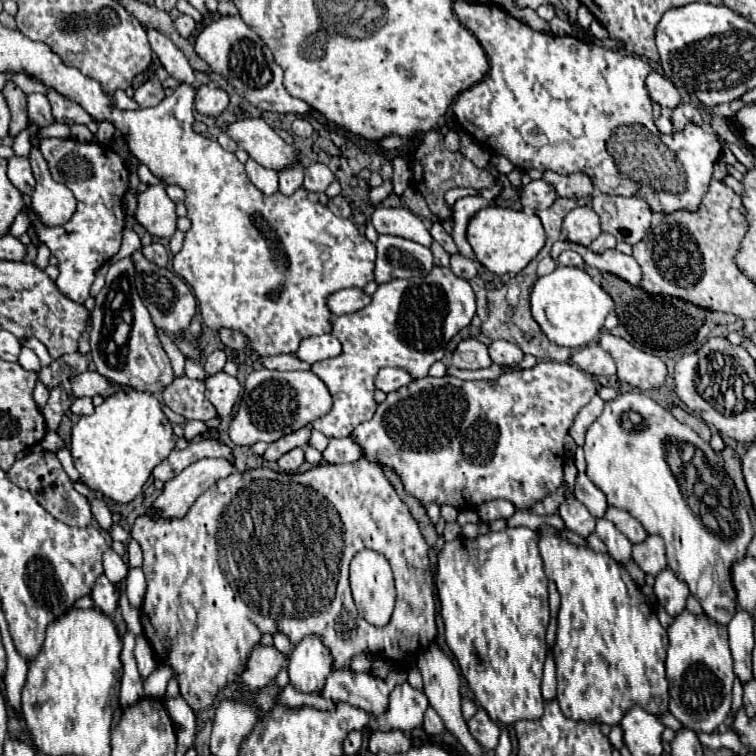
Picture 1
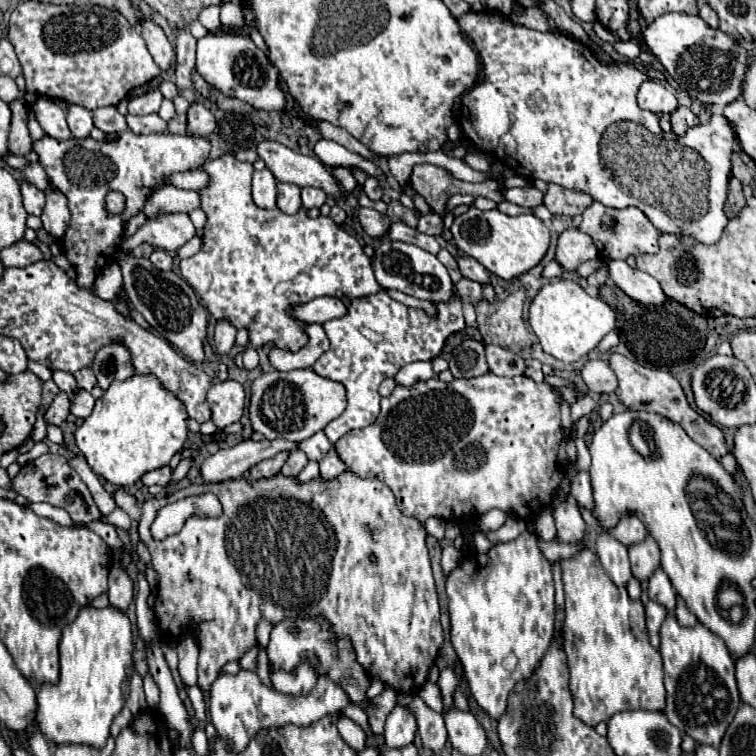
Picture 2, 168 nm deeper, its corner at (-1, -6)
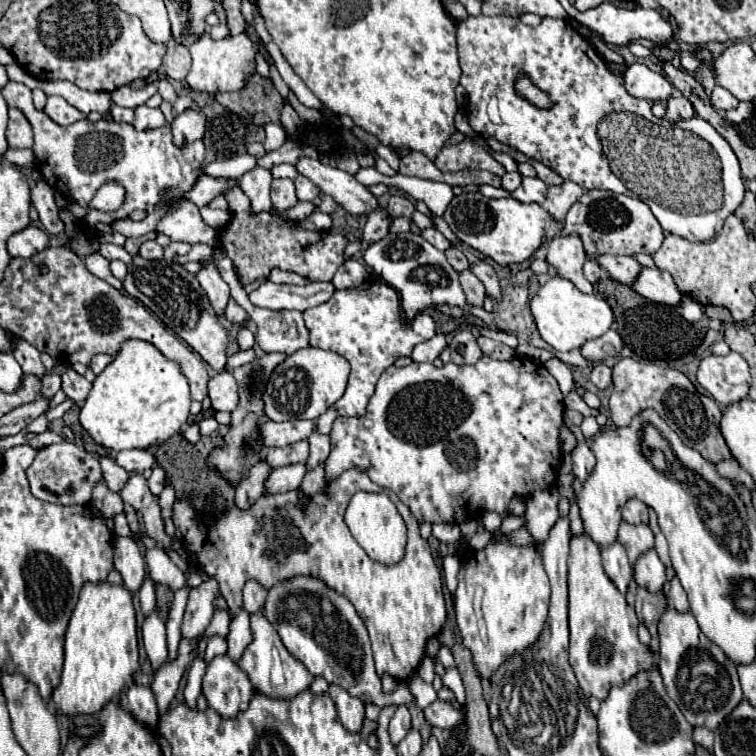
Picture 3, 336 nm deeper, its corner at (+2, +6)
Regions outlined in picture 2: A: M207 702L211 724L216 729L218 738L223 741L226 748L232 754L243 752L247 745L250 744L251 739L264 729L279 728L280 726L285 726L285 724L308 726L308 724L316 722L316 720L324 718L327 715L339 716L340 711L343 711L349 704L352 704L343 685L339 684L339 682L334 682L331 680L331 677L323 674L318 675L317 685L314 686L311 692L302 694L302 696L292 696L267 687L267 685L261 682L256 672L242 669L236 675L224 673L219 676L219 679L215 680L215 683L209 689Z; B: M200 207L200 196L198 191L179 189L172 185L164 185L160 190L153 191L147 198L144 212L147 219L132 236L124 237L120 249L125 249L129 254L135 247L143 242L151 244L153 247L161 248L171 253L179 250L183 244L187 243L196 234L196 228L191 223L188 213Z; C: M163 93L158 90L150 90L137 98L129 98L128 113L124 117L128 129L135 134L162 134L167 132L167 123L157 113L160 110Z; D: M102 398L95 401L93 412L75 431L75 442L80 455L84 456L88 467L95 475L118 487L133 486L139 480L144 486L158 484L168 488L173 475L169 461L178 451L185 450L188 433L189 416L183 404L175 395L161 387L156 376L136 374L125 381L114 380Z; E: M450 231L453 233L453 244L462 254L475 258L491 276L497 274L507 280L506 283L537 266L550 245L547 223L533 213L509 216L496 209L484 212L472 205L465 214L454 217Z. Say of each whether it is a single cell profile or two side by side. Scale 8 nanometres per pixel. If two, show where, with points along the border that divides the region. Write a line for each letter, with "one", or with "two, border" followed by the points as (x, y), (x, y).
A: one
B: two, border (187, 213), (161, 211), (148, 217)
C: two, border (127, 113), (142, 114), (156, 113)
D: two, border (167, 465), (147, 471), (140, 478), (141, 480)
E: one

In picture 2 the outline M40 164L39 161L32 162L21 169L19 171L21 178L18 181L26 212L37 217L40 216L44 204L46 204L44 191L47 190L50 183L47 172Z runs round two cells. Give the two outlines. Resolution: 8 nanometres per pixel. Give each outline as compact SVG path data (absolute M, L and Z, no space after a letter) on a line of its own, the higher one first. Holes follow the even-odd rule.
M32 162L31 164L25 166L24 169L19 171L21 178L24 178L27 182L31 182L31 184L35 184L37 188L41 191L47 190L47 186L49 186L49 177L47 176L47 172L40 165L41 163Z
M19 178L18 184L26 212L39 217L41 211L43 211L44 204L46 204L45 193L24 178Z

